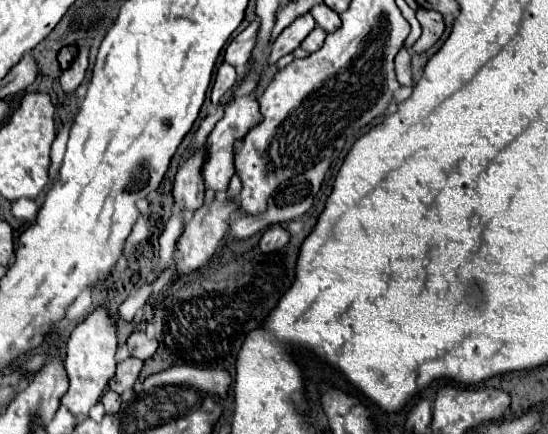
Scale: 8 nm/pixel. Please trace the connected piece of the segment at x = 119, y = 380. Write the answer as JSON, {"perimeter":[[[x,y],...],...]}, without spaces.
{"perimeter":[[[129,357],[129,359],[121,361],[121,363],[117,363],[117,373],[109,381],[109,389],[115,391],[115,393],[123,393],[125,389],[131,389],[135,379],[139,377],[141,367],[143,367],[143,361],[135,359],[135,357]]]}

